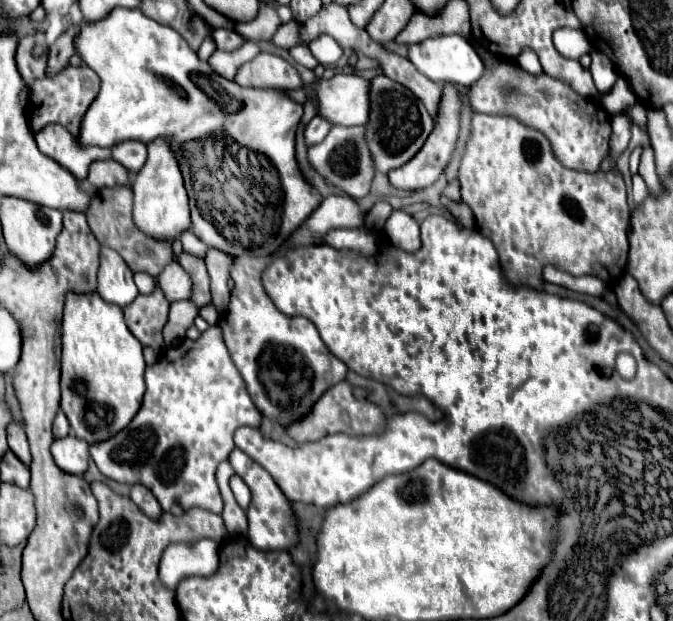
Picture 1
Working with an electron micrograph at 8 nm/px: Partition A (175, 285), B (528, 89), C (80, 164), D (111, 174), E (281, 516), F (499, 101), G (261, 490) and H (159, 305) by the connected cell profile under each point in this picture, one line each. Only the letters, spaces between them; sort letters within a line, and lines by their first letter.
A
B F
C
D
E G
H

